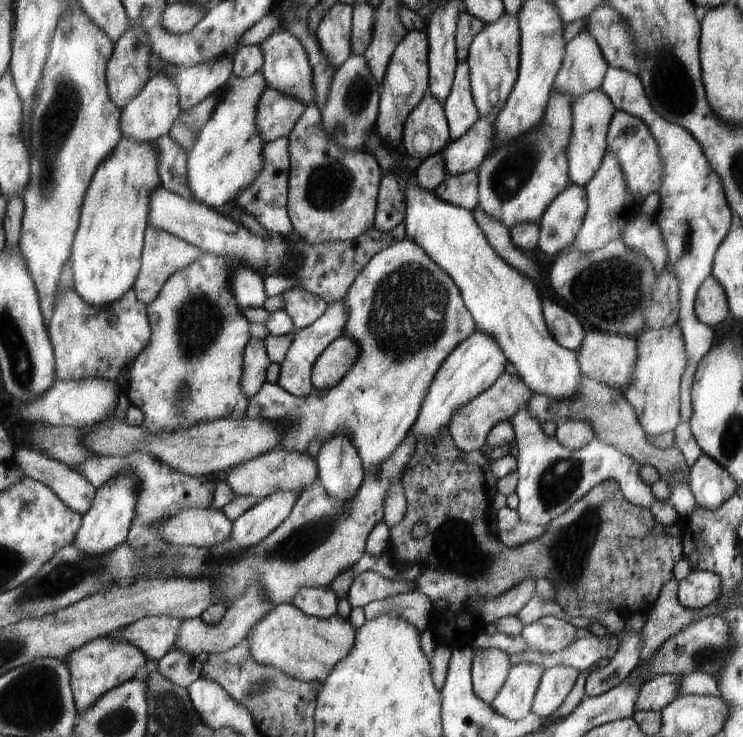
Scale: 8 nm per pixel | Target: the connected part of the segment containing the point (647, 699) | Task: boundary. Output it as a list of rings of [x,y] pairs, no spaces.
[[[659,674],[638,686],[635,707],[638,711],[661,710],[670,704],[679,694],[679,676]]]

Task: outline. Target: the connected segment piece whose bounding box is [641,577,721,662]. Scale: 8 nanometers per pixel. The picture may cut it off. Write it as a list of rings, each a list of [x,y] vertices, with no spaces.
[[[672,577],[662,587],[653,609],[646,616],[646,622],[641,630],[643,634],[641,662],[648,660],[663,642],[681,633],[694,621],[721,614],[718,600],[702,610],[683,607],[678,600],[678,586],[679,581]]]

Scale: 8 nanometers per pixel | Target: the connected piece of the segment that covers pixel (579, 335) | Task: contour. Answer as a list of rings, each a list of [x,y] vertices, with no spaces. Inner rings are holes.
[[[546,299],[544,317],[558,344],[571,351],[576,351],[578,347],[581,347],[587,328],[585,325],[581,325],[574,315],[555,303],[554,300]]]

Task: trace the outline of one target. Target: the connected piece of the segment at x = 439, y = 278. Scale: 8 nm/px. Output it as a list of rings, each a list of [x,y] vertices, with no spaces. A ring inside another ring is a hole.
[[[410,238],[385,248],[374,262],[370,262],[370,266],[366,266],[366,270],[362,269],[362,278],[353,283],[354,290],[345,296],[348,320],[343,335],[360,343],[361,354],[356,365],[336,386],[328,389],[325,396],[313,390],[307,397],[297,397],[267,380],[260,392],[249,398],[245,416],[284,421],[287,430],[283,433],[281,448],[287,451],[306,453],[314,438],[320,438],[323,445],[324,441],[346,433],[360,451],[366,473],[375,473],[392,457],[413,428],[432,379],[446,357],[462,341],[466,341],[477,326],[474,326],[473,315],[466,310],[464,296],[457,283]]]

